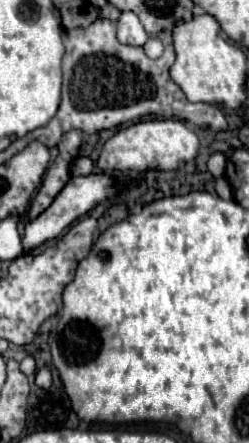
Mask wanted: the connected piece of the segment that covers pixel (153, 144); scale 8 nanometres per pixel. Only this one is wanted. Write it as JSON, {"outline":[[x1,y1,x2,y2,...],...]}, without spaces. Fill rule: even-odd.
{"outline":[[151,119,135,123,117,135,113,135,101,149,97,167,101,171,137,171,145,173,151,169,173,171,179,165,195,159,199,153,199,137,185,127,179,119]]}

